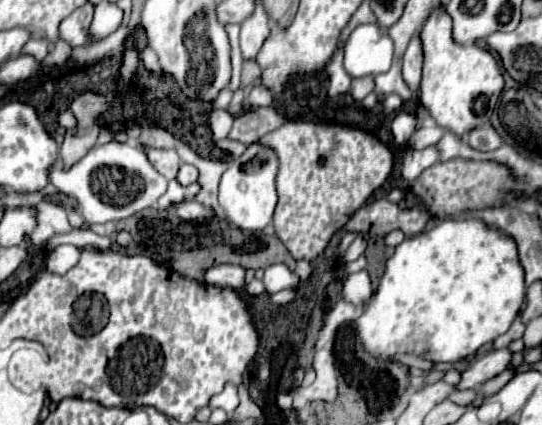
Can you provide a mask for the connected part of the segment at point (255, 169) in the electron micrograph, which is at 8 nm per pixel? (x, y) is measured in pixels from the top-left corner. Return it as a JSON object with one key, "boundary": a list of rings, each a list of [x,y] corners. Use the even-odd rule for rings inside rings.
{"boundary":[[[251,144],[243,156],[235,158],[221,176],[219,184],[219,206],[223,208],[227,220],[241,230],[249,232],[263,230],[271,222],[273,208],[277,206],[275,176],[277,156],[273,156],[269,148],[261,148],[261,144]]]}

